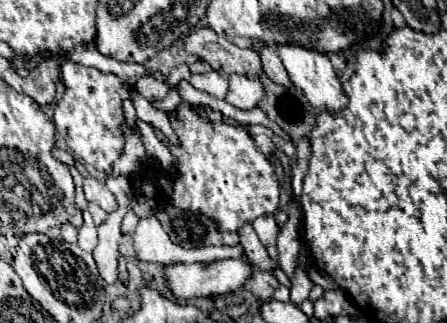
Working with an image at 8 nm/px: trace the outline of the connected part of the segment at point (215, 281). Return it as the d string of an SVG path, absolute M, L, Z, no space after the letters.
M219 259L213 263L175 263L165 269L165 277L169 279L169 287L179 301L189 301L201 295L225 295L241 289L245 281L253 275L253 265L249 259Z

